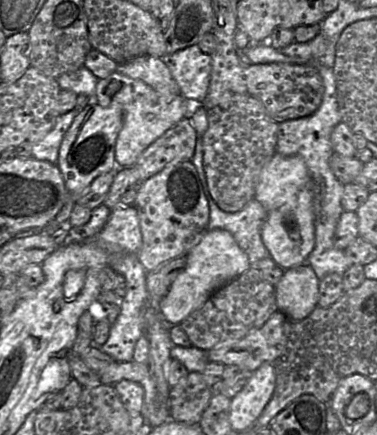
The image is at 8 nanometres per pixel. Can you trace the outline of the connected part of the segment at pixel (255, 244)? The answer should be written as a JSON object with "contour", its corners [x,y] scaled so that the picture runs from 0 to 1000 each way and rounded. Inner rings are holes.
{"contour":[[[523,313],[517,352],[507,370],[523,389],[544,453],[554,469],[554,526],[594,526],[610,533],[629,561],[655,584],[668,614],[692,595],[716,591],[714,577],[692,545],[692,531],[708,501],[708,487],[700,474],[676,455],[666,457],[655,471],[631,487],[597,487],[581,478],[552,434],[538,377],[536,315],[538,313]]]}

